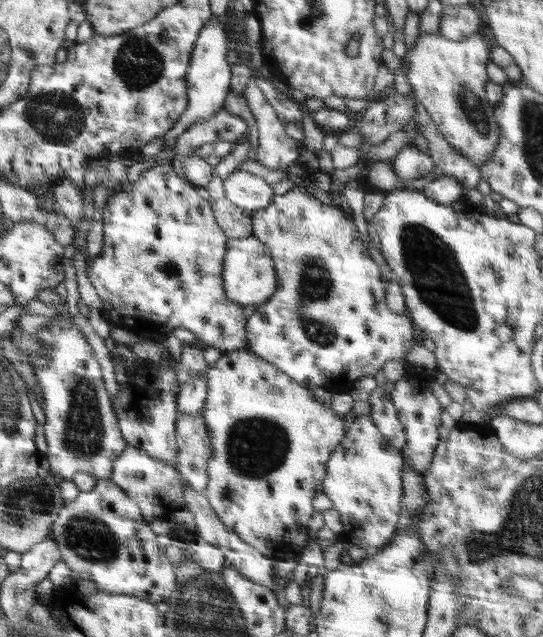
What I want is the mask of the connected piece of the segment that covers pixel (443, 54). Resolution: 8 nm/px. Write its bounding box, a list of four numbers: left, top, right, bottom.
[403,32,500,169]

